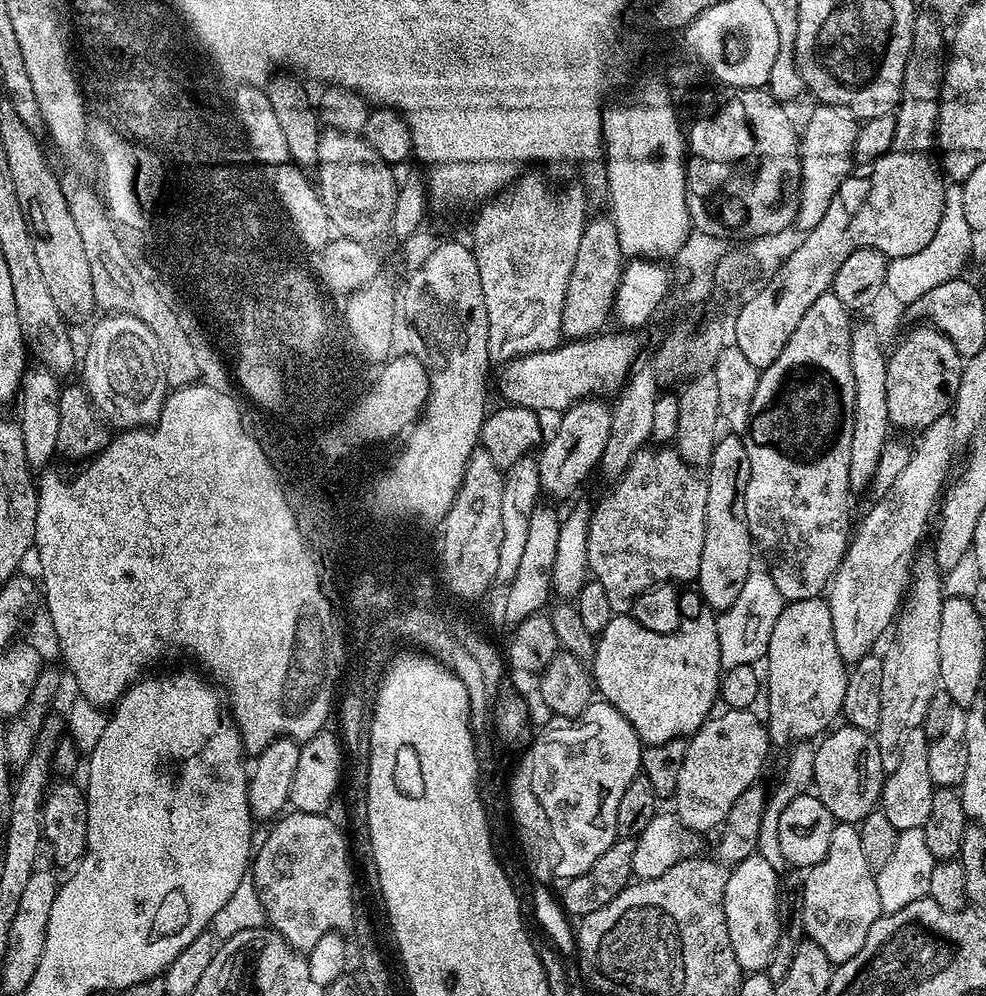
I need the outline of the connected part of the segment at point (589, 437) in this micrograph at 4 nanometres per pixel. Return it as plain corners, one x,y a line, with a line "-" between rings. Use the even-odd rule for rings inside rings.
600,398
577,400
559,417
556,433
543,441
538,452
538,474
540,490
545,497
574,495
580,483
599,469
602,450
606,450
606,442
610,438
612,421
611,407
604,403

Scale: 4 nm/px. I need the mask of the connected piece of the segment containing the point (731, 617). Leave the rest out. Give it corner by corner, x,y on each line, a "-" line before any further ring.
753,570
750,573
734,606
716,617
721,669
727,670
743,664
755,665
756,660
763,661
767,657
770,634
774,634
774,622
778,622
778,614
782,614
785,603
782,594
778,594
778,586
774,586
774,578
770,578
767,570

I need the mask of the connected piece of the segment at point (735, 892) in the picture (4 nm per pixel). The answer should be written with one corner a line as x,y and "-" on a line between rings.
758,854
742,858
731,865
724,891
724,913
730,946
734,946
734,958
738,958
741,973
765,971
774,954
782,927
776,876
777,868
770,866
770,862

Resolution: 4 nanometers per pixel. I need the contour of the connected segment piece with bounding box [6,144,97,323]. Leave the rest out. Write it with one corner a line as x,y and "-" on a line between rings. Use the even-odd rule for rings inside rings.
41,144
36,148
8,148
6,158
19,204
25,209
31,226
37,257
35,269
45,276
46,286
65,321
74,323
92,312
95,313
97,309
93,278
78,226
75,225
70,208
66,205
66,198
62,195
59,175
56,170
52,170
45,154

